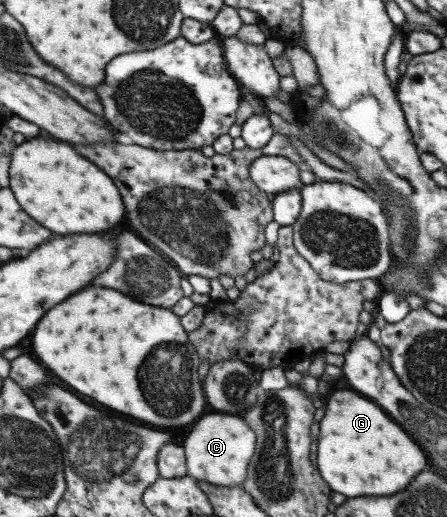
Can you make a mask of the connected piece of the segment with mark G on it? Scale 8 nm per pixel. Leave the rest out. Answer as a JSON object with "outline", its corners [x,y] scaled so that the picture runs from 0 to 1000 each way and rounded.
{"outline":[[[754,756],[732,768],[727,807],[718,814],[714,838],[714,872],[709,872],[709,903],[718,923],[736,934],[736,942],[754,954],[776,961],[808,961],[808,957],[879,957],[919,934],[919,926],[946,911],[955,899],[955,884],[946,868],[888,822],[879,818],[861,795],[812,772],[790,756]]]}

